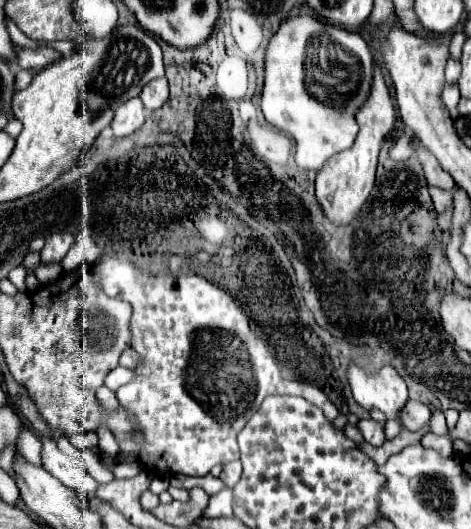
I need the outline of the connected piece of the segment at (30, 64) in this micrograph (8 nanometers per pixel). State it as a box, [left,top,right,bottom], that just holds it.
[16,47,60,71]

